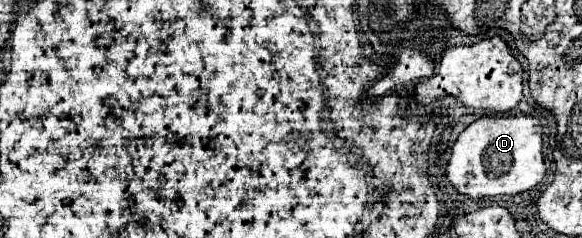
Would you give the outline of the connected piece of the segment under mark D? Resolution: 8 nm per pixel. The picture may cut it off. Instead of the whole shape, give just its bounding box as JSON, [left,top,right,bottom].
[446,115,544,199]

